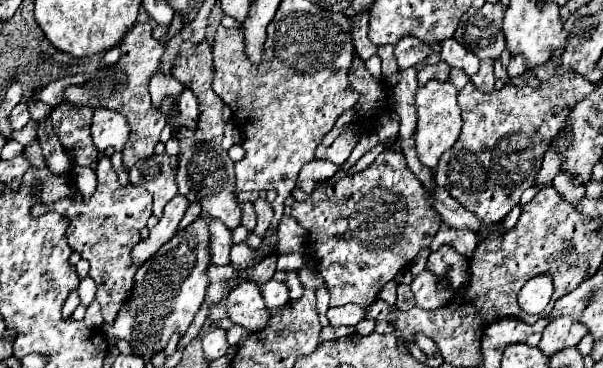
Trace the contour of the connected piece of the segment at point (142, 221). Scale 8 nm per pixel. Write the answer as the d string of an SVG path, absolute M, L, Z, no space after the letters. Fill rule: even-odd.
M102 157L98 161L98 187L90 201L76 203L72 199L60 199L54 203L54 213L68 215L68 243L74 251L82 255L82 259L90 261L90 277L96 281L96 301L102 307L104 323L112 323L118 311L130 299L134 289L134 275L138 271L138 263L130 257L132 247L140 241L140 231L146 227L148 217L152 215L152 195L144 187L134 187L132 183L120 185L118 175L112 169L110 157Z

